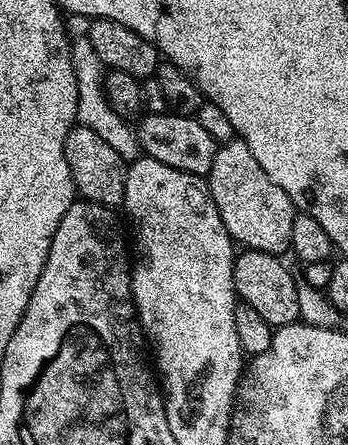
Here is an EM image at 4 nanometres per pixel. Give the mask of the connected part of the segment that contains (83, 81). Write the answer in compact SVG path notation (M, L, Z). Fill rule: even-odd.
M78 18L66 20L67 34L71 37L71 56L73 69L77 73L77 123L80 127L93 129L101 141L106 141L113 149L117 149L124 161L131 161L140 154L139 136L136 128L130 122L115 112L113 105L109 105L107 96L103 94L103 76L105 68L101 57L97 57L97 49L89 41L84 24Z

